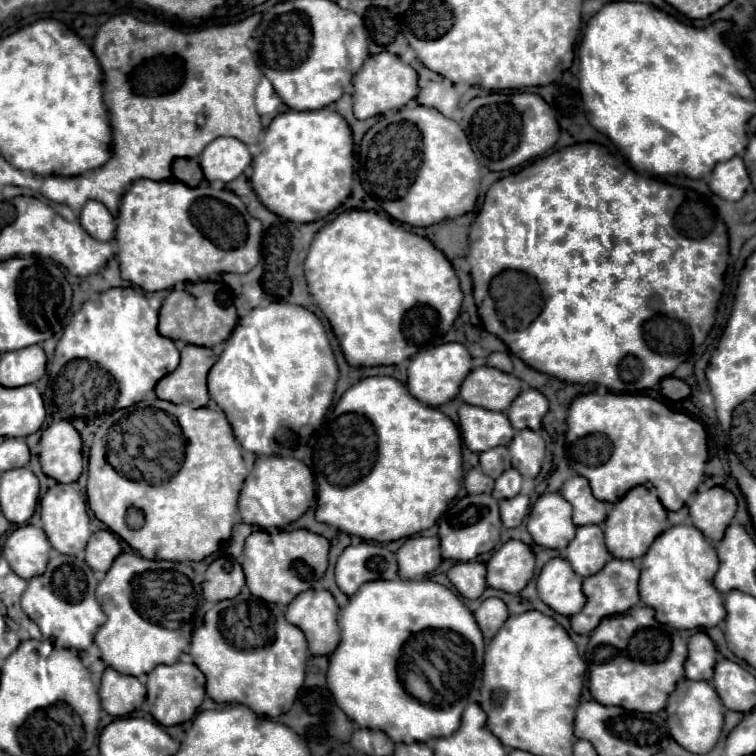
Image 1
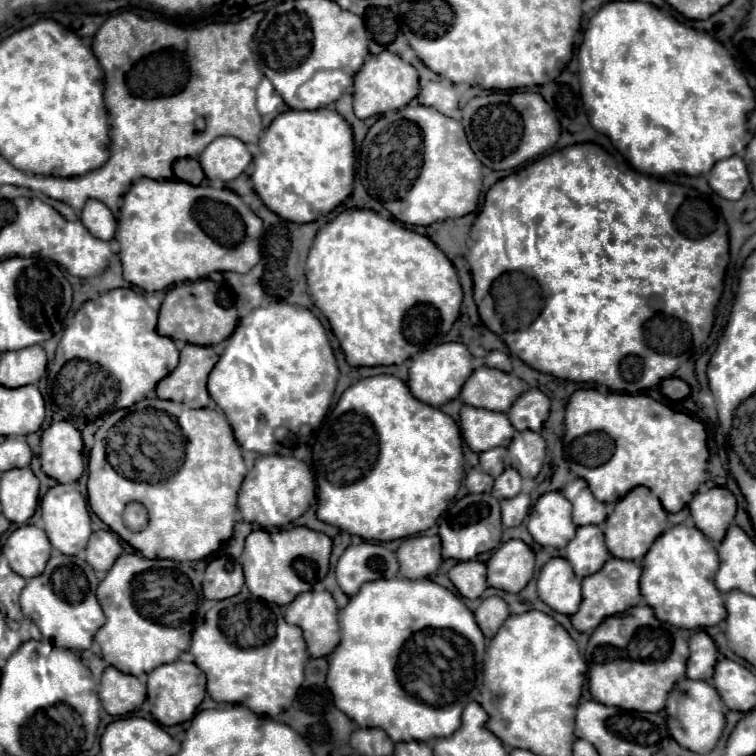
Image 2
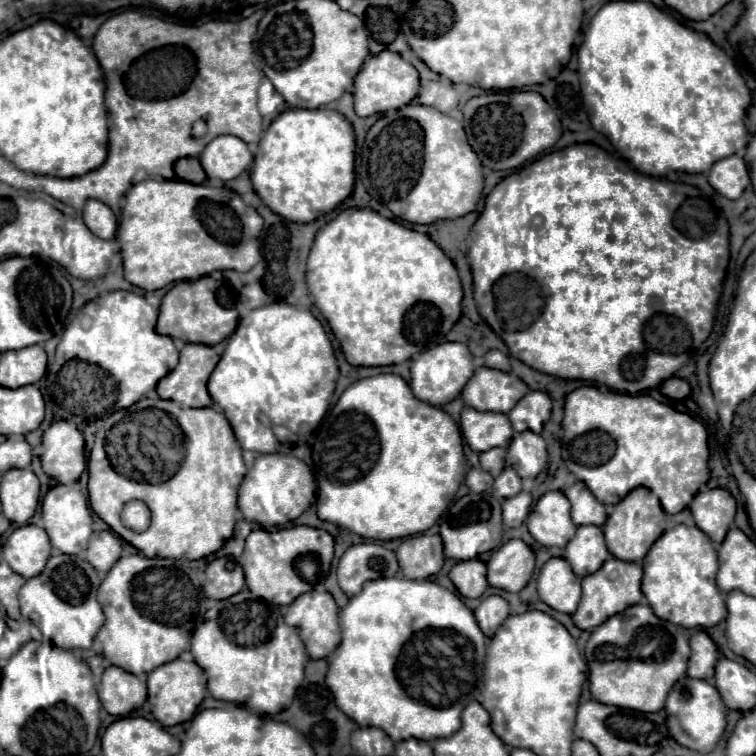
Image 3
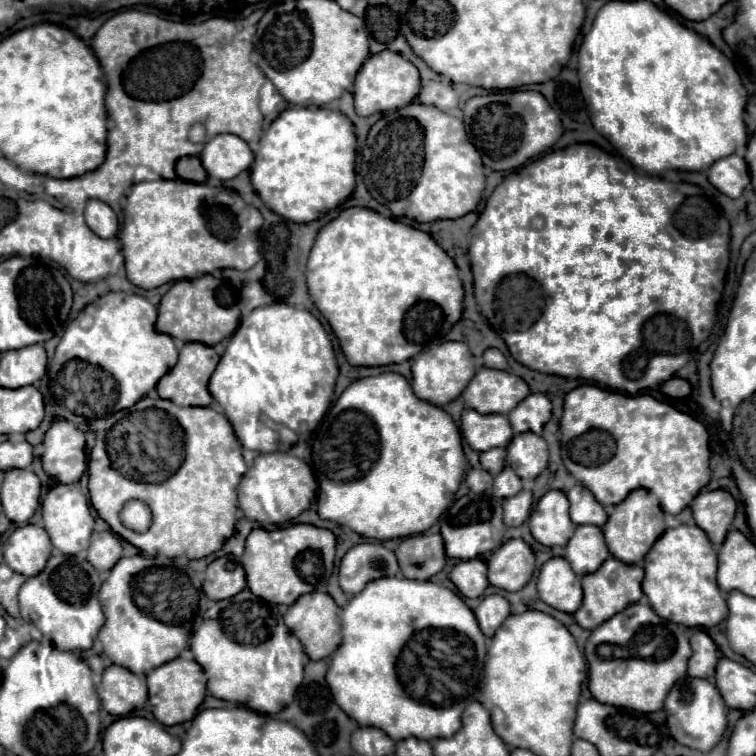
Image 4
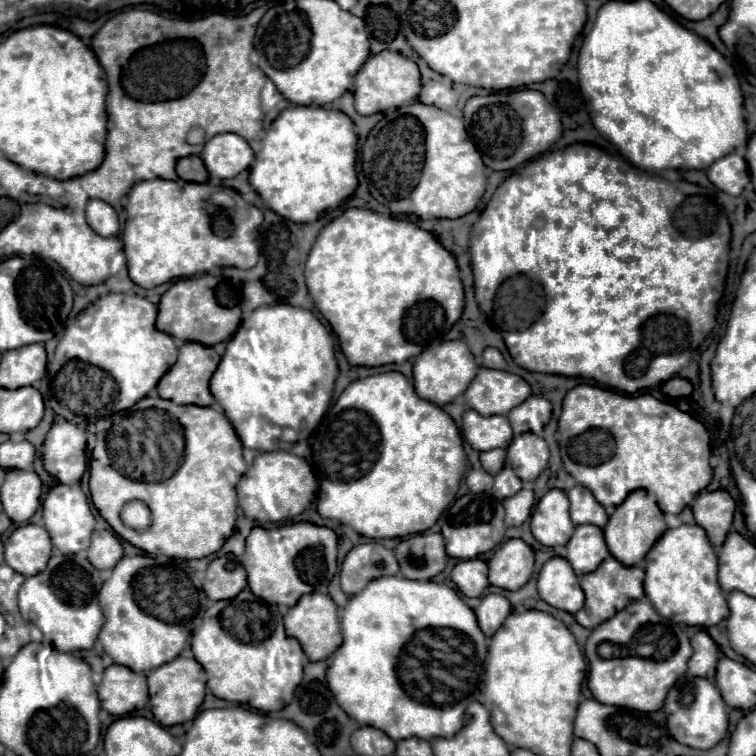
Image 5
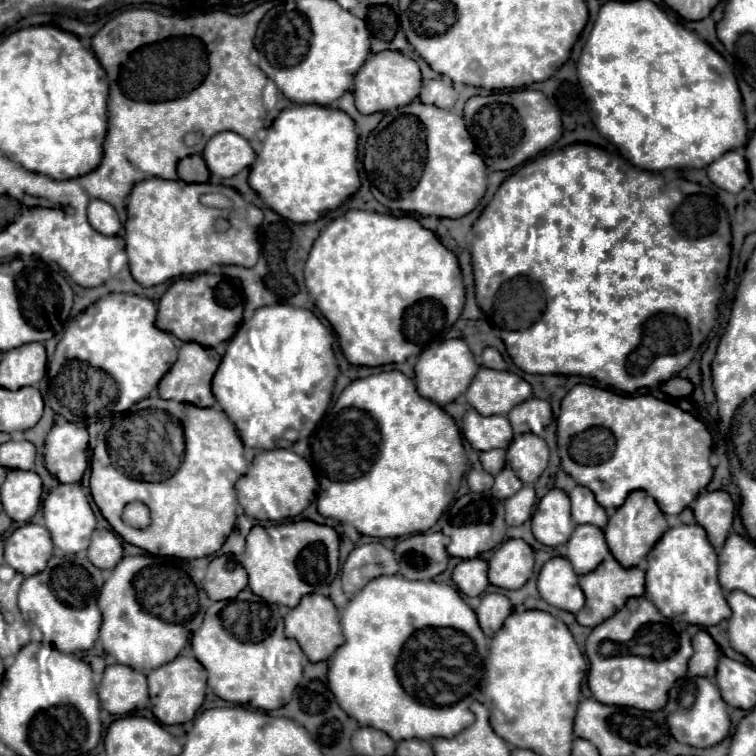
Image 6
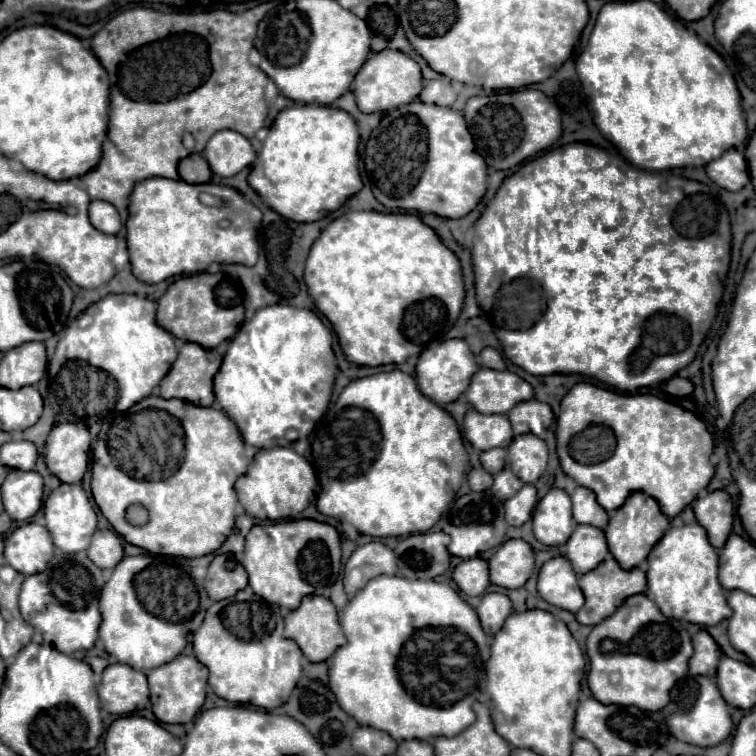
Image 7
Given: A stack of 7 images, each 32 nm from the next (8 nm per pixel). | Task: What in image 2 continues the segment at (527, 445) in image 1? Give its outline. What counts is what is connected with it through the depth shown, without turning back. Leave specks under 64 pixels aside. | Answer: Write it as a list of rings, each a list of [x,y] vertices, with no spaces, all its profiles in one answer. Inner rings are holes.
[[[516,432],[508,446],[508,458],[510,466],[516,468],[522,478],[536,478],[546,458],[546,442],[538,432]]]

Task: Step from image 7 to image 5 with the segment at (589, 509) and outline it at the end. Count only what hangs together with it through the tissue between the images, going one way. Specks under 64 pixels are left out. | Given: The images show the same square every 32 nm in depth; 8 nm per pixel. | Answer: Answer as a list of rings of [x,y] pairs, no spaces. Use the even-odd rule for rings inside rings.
[[[574,486],[568,492],[568,498],[570,498],[570,516],[574,524],[594,524],[598,528],[604,528],[608,516],[604,508],[594,500],[592,492],[588,492],[584,486]]]

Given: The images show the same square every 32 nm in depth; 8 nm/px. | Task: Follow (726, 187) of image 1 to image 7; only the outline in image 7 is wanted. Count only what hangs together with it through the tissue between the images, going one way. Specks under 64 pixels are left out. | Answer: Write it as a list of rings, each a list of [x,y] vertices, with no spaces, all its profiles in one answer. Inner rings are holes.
[[[734,148],[724,152],[720,158],[708,162],[706,174],[710,176],[712,182],[716,182],[718,186],[722,186],[730,192],[738,192],[740,188],[744,188],[750,182],[746,158],[744,158],[744,154],[740,154]]]

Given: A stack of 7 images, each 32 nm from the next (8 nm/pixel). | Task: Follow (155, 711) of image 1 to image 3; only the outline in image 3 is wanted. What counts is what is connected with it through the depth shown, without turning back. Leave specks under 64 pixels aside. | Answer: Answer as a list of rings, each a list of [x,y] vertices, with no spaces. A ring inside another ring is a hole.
[[[176,658],[148,674],[147,692],[154,718],[162,726],[174,726],[174,724],[190,720],[196,714],[196,710],[206,694],[206,676],[204,676],[204,670],[196,662],[184,662],[184,660]]]

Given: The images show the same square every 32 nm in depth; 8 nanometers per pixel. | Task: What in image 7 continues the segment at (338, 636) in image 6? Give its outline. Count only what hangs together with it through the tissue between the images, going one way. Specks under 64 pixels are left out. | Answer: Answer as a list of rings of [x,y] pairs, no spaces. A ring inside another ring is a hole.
[[[304,596],[300,608],[292,610],[284,618],[284,622],[286,622],[284,636],[294,640],[310,662],[324,662],[324,660],[328,660],[336,652],[336,648],[344,646],[344,632],[342,632],[342,628],[338,624],[336,608],[324,596]]]

